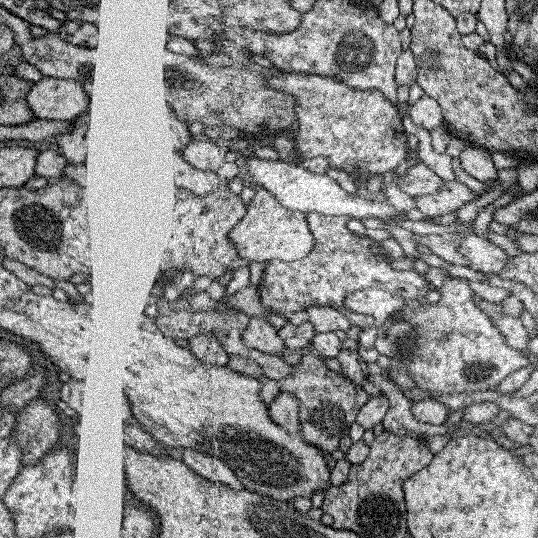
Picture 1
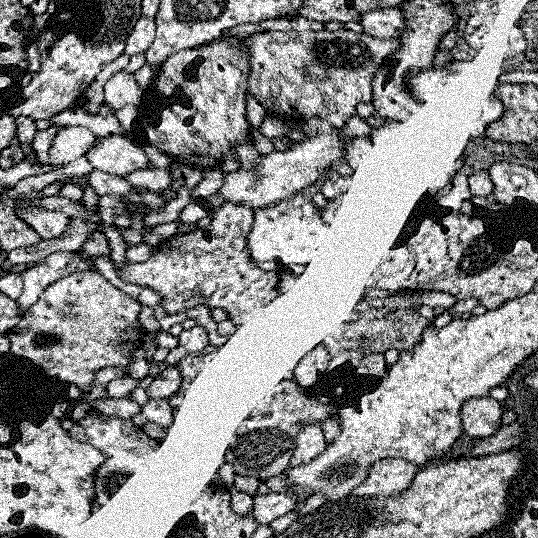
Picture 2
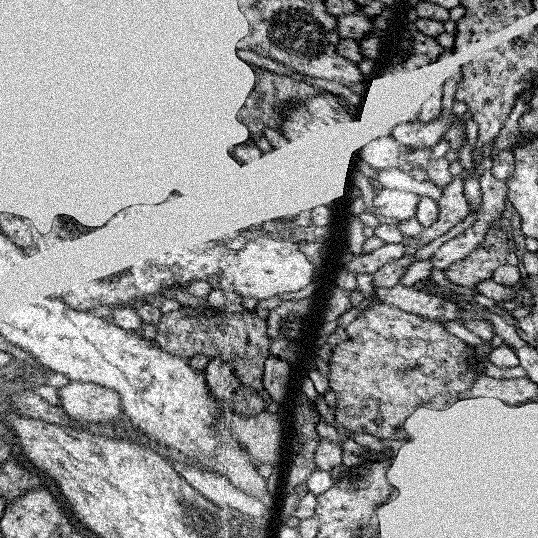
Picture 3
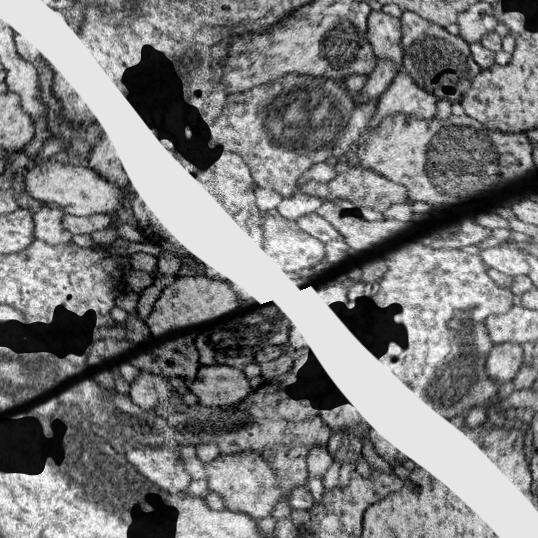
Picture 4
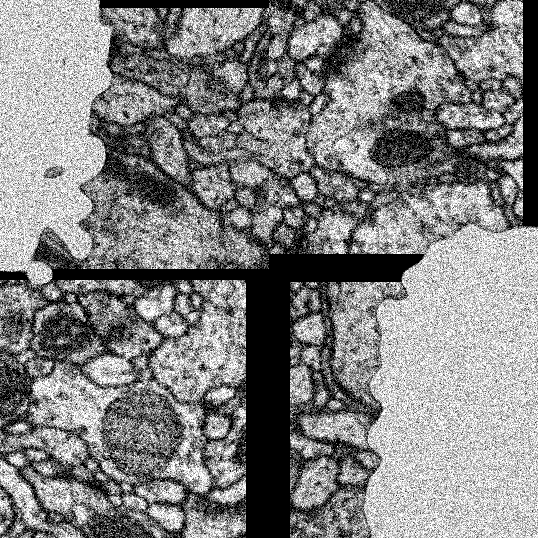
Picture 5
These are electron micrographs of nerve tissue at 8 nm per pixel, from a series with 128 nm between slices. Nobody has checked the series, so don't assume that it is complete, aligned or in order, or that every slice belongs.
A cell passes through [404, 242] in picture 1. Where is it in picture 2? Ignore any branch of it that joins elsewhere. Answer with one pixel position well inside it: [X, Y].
[211, 180]

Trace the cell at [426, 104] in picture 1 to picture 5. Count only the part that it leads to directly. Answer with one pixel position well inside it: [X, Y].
[133, 434]

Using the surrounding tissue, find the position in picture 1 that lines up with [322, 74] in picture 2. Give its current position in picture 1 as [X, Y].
[219, 101]

